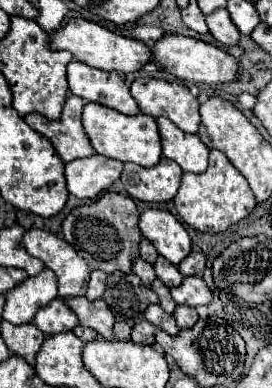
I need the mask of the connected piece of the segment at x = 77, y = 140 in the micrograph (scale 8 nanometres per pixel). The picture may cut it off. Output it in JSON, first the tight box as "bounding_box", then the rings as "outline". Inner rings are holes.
{"bounding_box":[25,96,95,162],"outline":[[[69,96],[63,106],[61,120],[47,120],[41,114],[27,114],[25,122],[39,134],[43,134],[63,162],[93,156],[95,150],[83,130],[81,110],[85,102],[79,96]]]}

